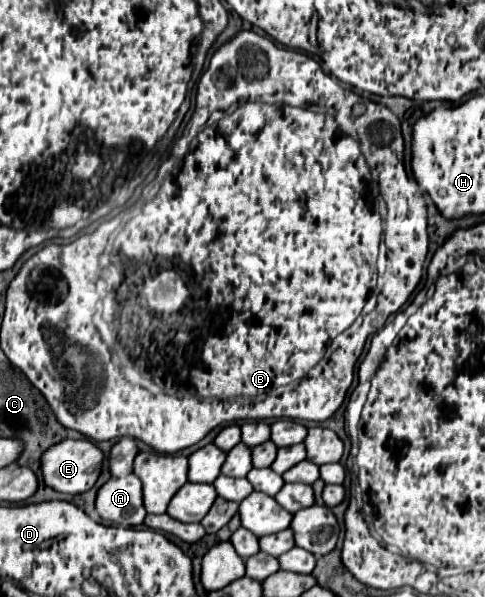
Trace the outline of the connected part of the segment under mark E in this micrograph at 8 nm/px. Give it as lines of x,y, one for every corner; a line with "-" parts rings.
61,440
41,454
43,482
45,482
45,486
49,486
57,492
81,494
95,484
103,458
105,458
103,452
89,440

